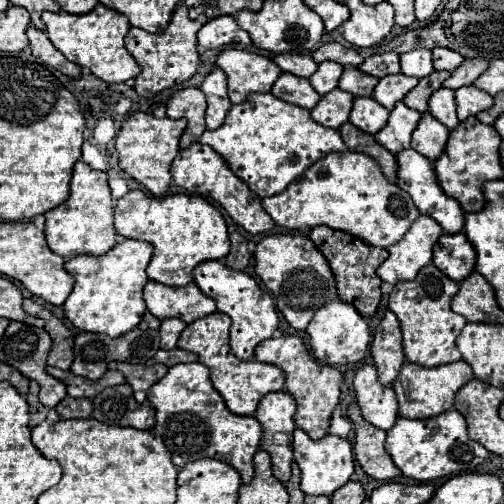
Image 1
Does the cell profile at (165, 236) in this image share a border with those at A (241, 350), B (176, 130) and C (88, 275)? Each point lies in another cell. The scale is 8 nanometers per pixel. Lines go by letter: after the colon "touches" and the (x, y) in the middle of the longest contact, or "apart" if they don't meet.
A: touches (204, 261)
B: touches (154, 195)
C: touches (151, 254)

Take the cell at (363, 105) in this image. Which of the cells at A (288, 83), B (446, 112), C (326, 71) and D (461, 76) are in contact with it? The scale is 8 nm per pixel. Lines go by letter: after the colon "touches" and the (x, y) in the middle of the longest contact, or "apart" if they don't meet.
A: apart
B: apart
C: apart
D: apart

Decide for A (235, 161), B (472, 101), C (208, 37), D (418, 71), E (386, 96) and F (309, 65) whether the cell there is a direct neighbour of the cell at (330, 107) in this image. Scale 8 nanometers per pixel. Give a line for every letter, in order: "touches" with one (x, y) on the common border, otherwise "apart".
A: touches (321, 123)
B: apart
C: apart
D: apart
E: apart
F: apart

